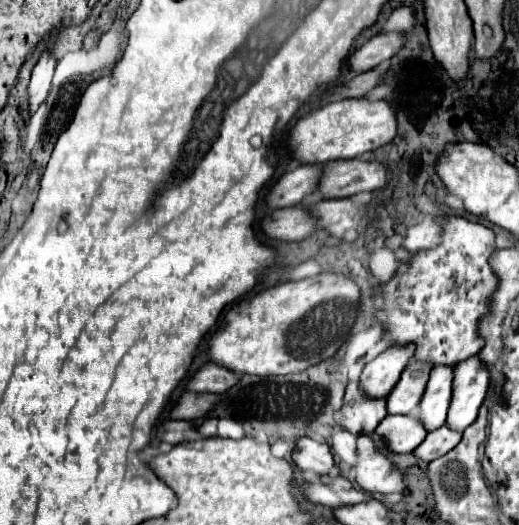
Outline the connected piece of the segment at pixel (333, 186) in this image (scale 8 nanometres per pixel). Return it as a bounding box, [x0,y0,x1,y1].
[318,159,388,199]

